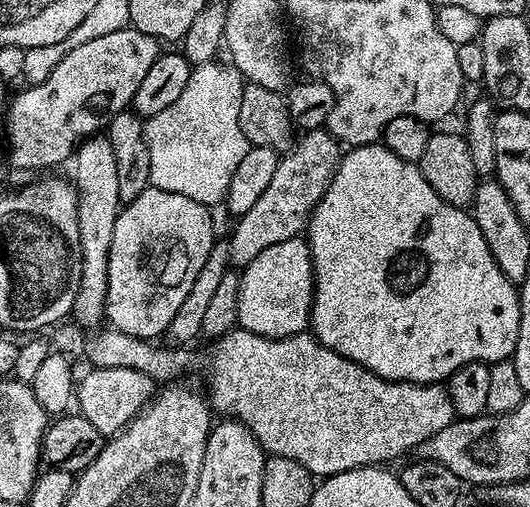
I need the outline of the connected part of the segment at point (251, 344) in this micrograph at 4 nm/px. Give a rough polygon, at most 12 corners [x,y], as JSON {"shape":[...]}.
{"shape":[[235,329],[205,387],[316,477],[390,465],[456,418],[310,333]]}

